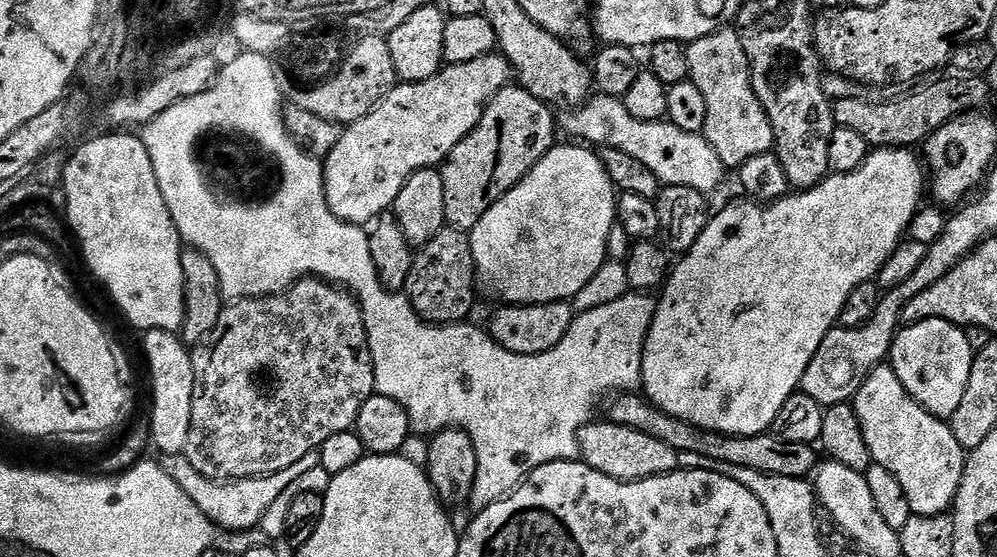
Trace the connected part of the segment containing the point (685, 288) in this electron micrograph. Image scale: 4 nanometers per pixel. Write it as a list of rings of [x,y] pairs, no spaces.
[[[878,148],[869,151],[866,162],[862,166],[858,166],[858,170],[853,172],[837,172],[824,177],[820,184],[816,184],[812,188],[793,191],[791,194],[784,196],[781,200],[775,200],[774,203],[767,206],[759,202],[743,202],[744,204],[728,204],[720,213],[713,215],[709,219],[708,225],[702,230],[697,241],[694,242],[693,248],[686,254],[679,257],[680,265],[671,269],[670,275],[658,296],[656,305],[656,313],[654,314],[654,322],[648,331],[646,338],[646,346],[644,347],[643,358],[643,374],[644,383],[642,392],[647,399],[651,400],[654,406],[658,406],[666,414],[670,414],[674,418],[682,418],[686,422],[690,422],[695,428],[705,428],[707,432],[721,432],[723,436],[762,436],[771,429],[774,418],[778,418],[778,410],[782,410],[782,405],[785,404],[786,398],[790,398],[799,389],[802,382],[802,374],[806,374],[806,366],[810,366],[810,358],[814,358],[814,354],[818,354],[818,346],[822,346],[822,338],[826,338],[828,331],[837,327],[840,315],[844,313],[846,302],[850,298],[850,294],[854,290],[858,290],[858,286],[875,281],[880,274],[880,268],[890,258],[890,254],[894,254],[894,250],[905,239],[908,228],[912,225],[912,219],[922,207],[920,199],[926,196],[926,168],[922,163],[919,155],[915,156],[915,151],[907,148]]]

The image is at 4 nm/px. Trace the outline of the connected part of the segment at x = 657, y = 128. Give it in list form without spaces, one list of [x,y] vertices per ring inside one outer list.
[[[593,95],[587,102],[573,107],[572,112],[565,120],[562,120],[562,128],[569,132],[569,137],[583,142],[588,146],[595,146],[597,149],[613,148],[622,150],[622,154],[630,154],[630,158],[638,158],[638,162],[644,163],[648,169],[654,170],[654,174],[660,179],[661,185],[692,187],[696,191],[705,194],[712,194],[712,191],[724,180],[726,169],[722,158],[714,154],[714,146],[703,135],[678,130],[678,126],[667,123],[664,120],[654,122],[642,122],[626,110],[623,99],[615,96]]]

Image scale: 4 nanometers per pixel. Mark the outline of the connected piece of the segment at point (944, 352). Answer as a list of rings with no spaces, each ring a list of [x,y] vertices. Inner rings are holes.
[[[919,320],[916,324],[909,324],[901,327],[896,333],[894,342],[892,343],[892,355],[890,357],[890,366],[898,374],[898,378],[902,382],[902,386],[906,386],[906,390],[911,394],[918,403],[931,414],[941,418],[950,418],[954,414],[954,410],[958,410],[958,402],[962,402],[962,394],[966,394],[966,382],[970,382],[970,366],[972,365],[972,357],[974,355],[974,344],[968,341],[968,336],[963,327],[959,324],[951,324],[945,320]]]

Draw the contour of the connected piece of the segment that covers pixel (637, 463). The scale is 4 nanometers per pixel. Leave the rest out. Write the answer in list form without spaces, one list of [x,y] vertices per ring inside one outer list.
[[[590,422],[580,432],[579,455],[579,459],[594,470],[622,484],[664,476],[667,472],[677,471],[677,452],[670,446],[665,446],[663,442],[658,442],[658,438],[650,438],[650,434],[638,434],[638,430],[630,430],[626,426],[618,426],[611,422],[596,423]]]

